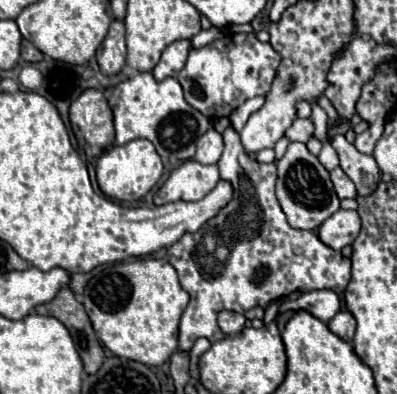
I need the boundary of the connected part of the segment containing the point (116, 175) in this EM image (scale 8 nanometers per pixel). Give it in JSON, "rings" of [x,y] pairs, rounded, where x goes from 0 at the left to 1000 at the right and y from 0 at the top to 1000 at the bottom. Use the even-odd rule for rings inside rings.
{"rings":[[[332,355],[312,371],[287,371],[282,381],[262,386],[242,411],[242,452],[247,452],[252,482],[272,503],[287,503],[302,513],[353,508],[358,497],[368,497],[403,457],[408,431],[413,431],[408,401],[398,396],[378,355]]]}

